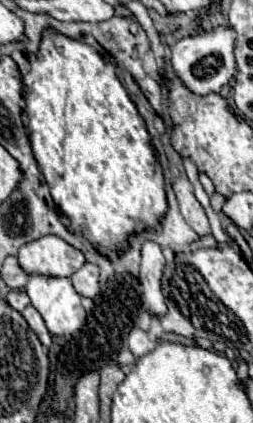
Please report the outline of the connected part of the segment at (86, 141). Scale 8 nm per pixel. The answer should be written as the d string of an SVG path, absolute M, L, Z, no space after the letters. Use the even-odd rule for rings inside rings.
M48 27L42 33L36 57L30 61L30 71L22 75L22 83L30 145L52 199L66 217L70 231L86 237L92 245L114 247L126 243L134 231L156 227L168 207L162 167L154 155L146 123L118 81L114 65L94 47Z

